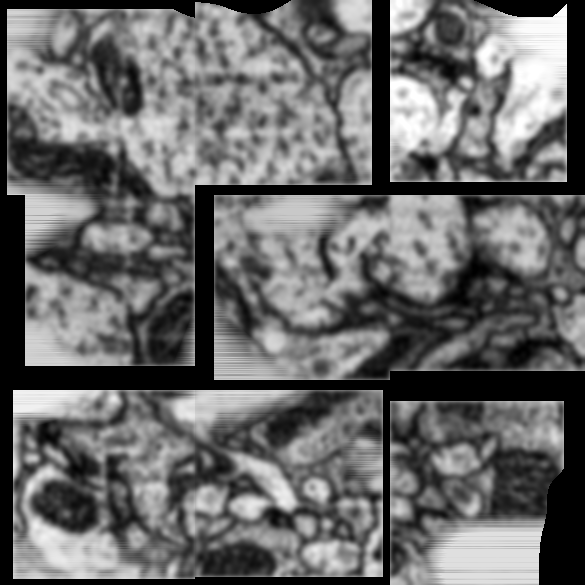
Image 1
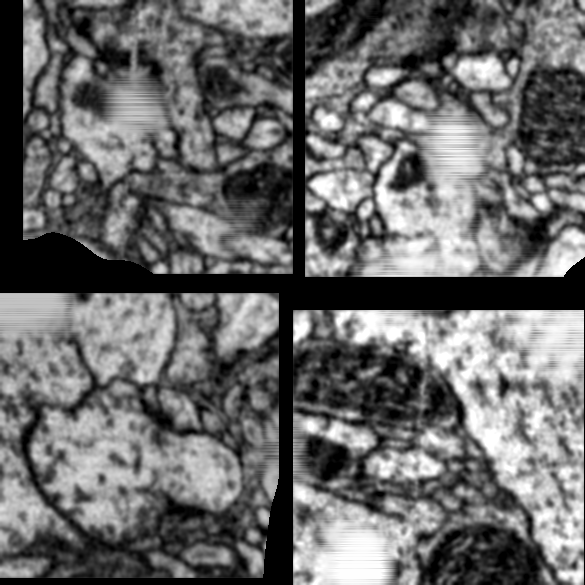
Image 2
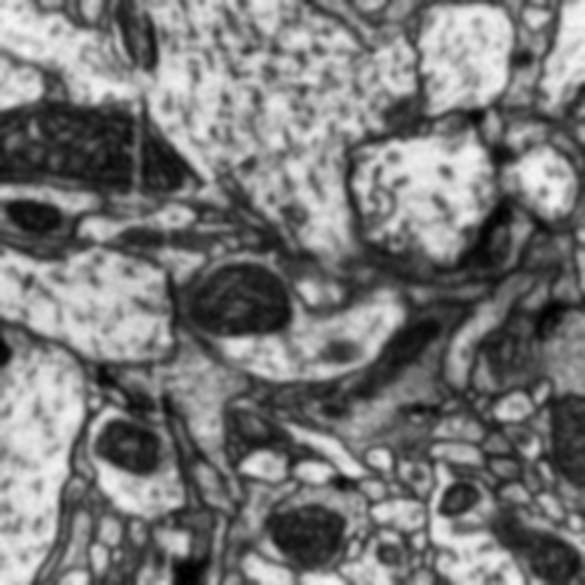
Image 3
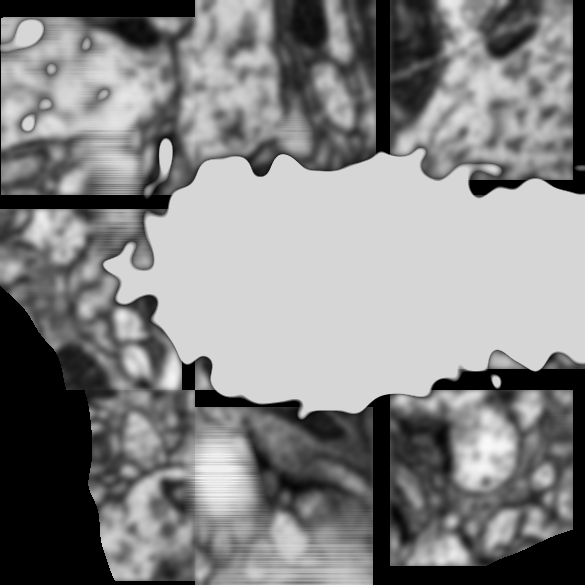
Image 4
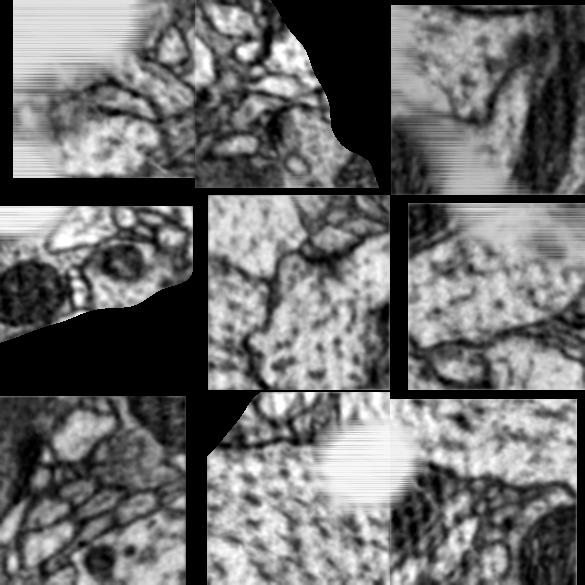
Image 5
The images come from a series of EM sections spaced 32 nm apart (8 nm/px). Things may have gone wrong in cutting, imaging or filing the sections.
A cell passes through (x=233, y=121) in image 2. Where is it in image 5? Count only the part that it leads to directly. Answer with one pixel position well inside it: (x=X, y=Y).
(x=171, y=49)

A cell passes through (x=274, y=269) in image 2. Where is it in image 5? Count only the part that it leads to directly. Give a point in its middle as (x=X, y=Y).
(x=131, y=272)

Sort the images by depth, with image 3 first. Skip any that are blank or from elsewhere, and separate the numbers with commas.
3, 1, 4, 2, 5

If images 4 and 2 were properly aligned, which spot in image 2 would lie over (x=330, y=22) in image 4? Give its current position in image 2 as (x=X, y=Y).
(x=336, y=439)

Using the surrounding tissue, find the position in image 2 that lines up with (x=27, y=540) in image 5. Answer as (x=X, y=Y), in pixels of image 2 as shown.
(x=386, y=98)

